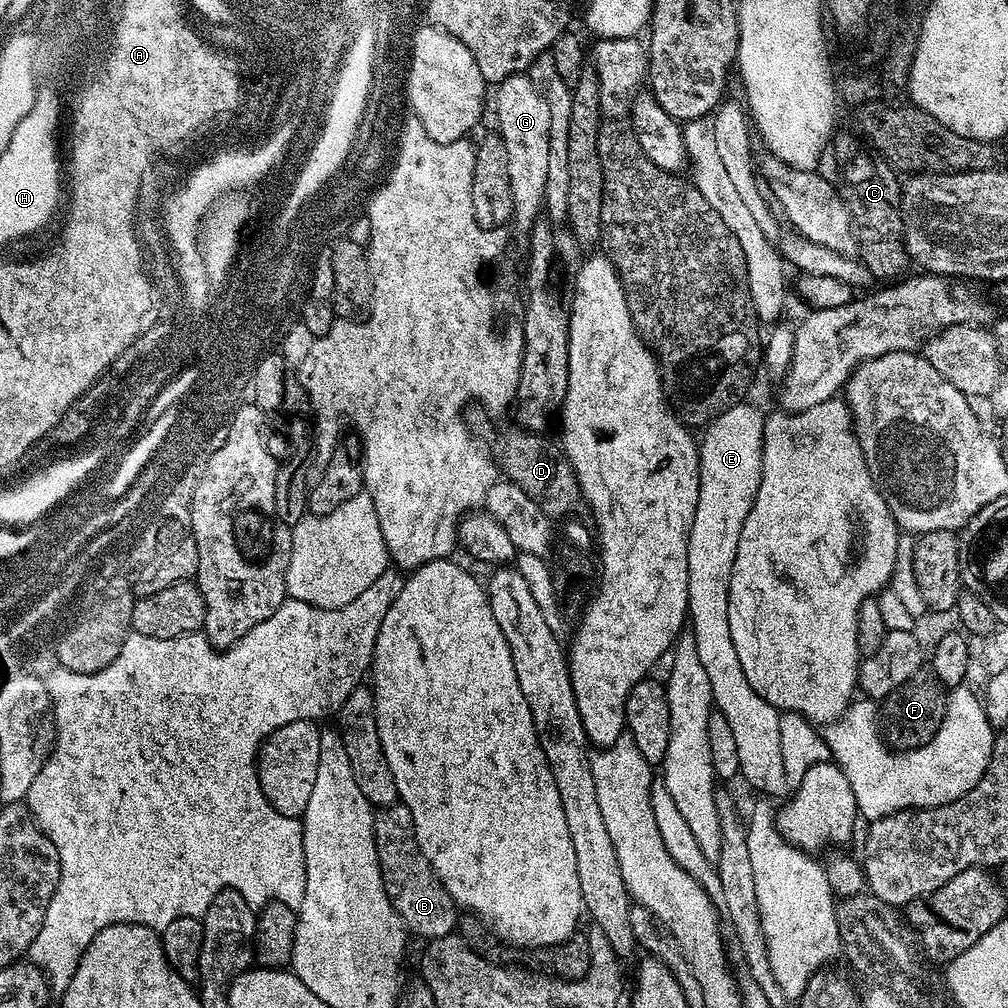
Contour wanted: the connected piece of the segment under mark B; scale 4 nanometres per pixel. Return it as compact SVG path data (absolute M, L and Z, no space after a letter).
M397 802L388 808L379 809L374 816L374 834L376 835L376 853L380 863L384 889L394 906L394 910L402 918L405 928L413 937L421 936L421 941L424 942L453 935L458 928L458 905L452 899L452 895L444 889L440 879L434 874L426 854L422 854L414 834L414 818L408 807Z

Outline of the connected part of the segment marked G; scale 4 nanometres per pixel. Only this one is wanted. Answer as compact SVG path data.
M527 75L511 76L501 81L500 85L504 87L504 96L494 96L494 106L499 126L498 134L503 138L509 163L511 223L514 230L516 228L526 234L535 227L539 219L537 216L543 211L549 166L550 112L543 93Z

